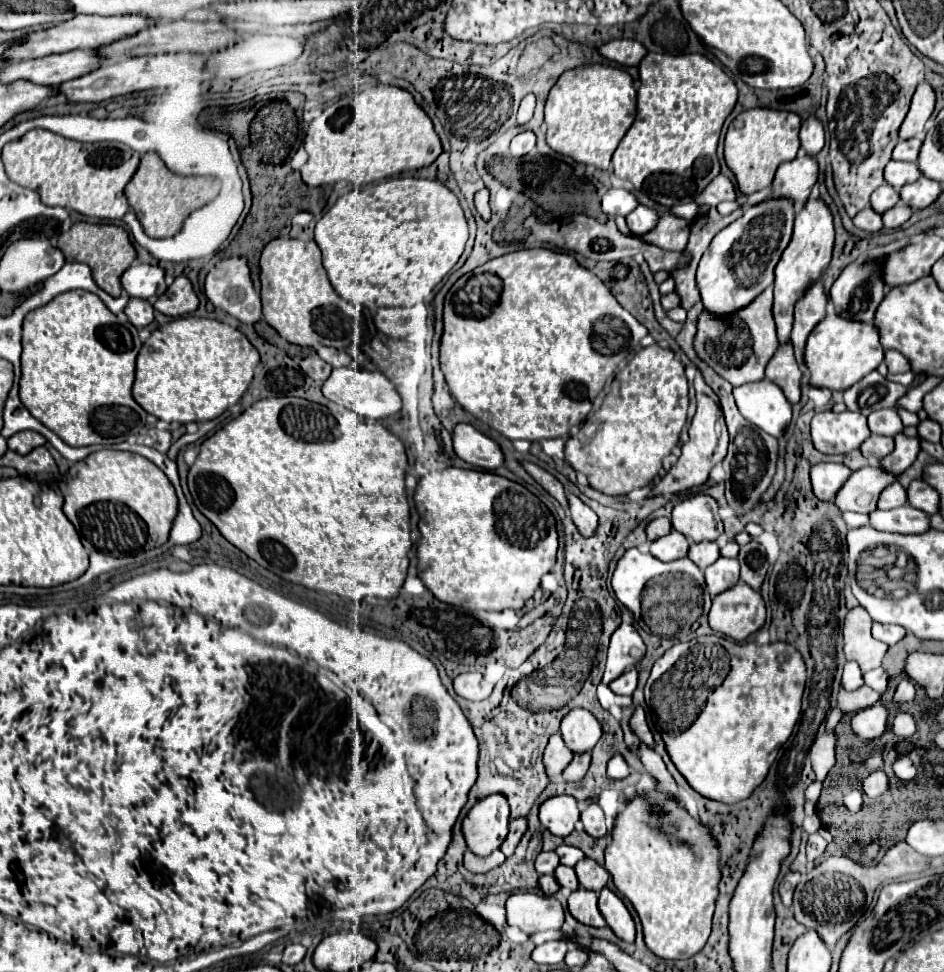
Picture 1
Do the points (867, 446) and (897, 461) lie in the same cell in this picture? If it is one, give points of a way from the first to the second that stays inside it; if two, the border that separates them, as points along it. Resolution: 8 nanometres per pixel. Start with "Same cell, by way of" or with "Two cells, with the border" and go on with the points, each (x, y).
Two cells, with the border (878, 465), (878, 462), (882, 458), (887, 457), (888, 454), (891, 454), (894, 451), (895, 437)

